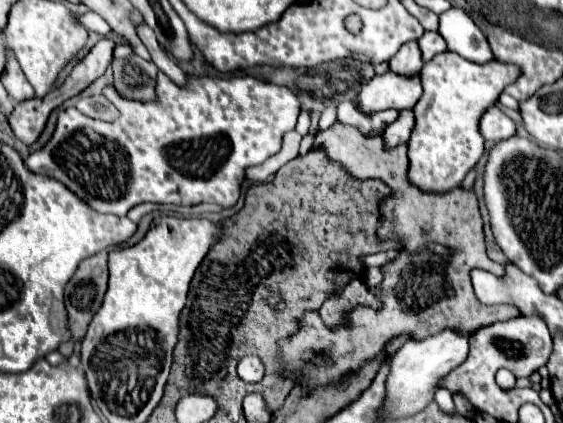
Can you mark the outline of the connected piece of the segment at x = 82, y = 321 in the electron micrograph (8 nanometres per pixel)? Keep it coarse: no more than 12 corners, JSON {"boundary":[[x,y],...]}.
{"boundary":[[106,252],[80,262],[66,284],[72,340],[58,350],[72,356],[74,340],[100,308],[108,266]]}

